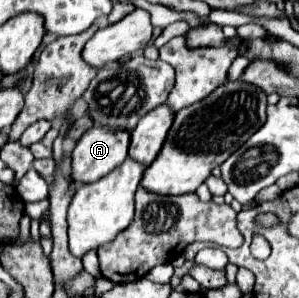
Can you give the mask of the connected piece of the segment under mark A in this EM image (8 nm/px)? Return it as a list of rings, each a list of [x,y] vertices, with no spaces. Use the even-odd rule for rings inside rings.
[[[101,124],[87,130],[79,138],[71,154],[73,160],[71,178],[75,182],[89,184],[109,174],[127,158],[129,136],[131,134],[125,128],[115,130]]]

